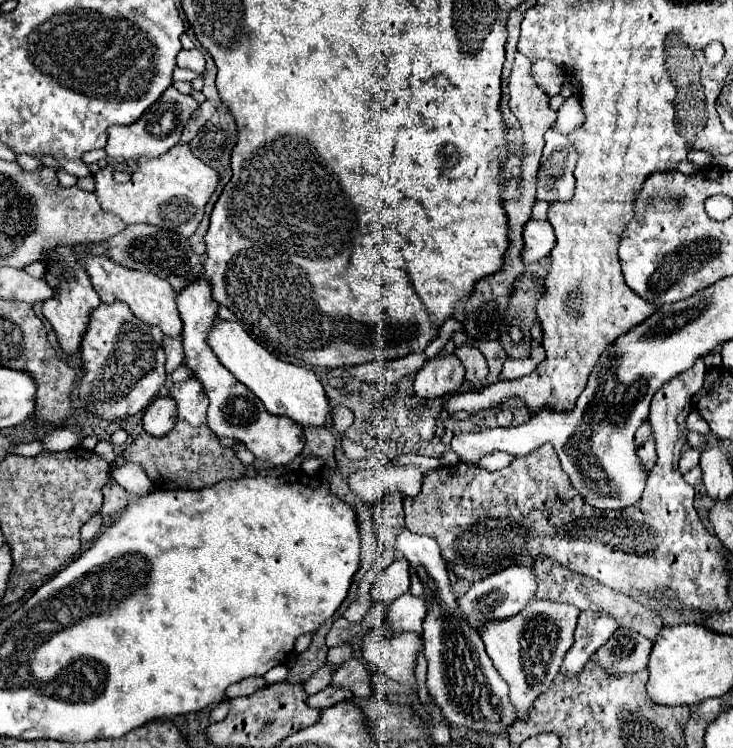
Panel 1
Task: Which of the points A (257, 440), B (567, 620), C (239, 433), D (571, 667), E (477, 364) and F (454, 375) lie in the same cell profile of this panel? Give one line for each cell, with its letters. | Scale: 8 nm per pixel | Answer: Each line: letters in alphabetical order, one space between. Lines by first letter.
A C
B
D
E
F

